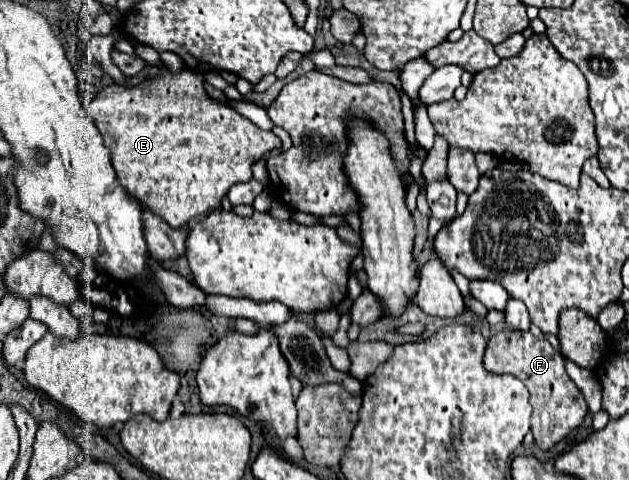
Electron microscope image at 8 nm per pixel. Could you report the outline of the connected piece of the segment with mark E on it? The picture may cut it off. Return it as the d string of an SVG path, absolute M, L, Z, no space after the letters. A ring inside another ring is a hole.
M160 69L160 75L156 77L148 77L134 87L122 87L116 83L108 85L96 97L92 97L90 103L86 103L86 111L102 133L110 155L114 155L114 169L120 185L150 211L168 221L170 227L180 229L186 227L190 219L208 215L220 207L222 197L234 183L250 181L252 165L264 153L276 147L280 149L280 137L276 137L272 131L260 129L250 119L232 111L232 107L226 103L212 99L206 93L198 73L172 73L168 69ZM156 77L164 81L162 89L152 85Z

